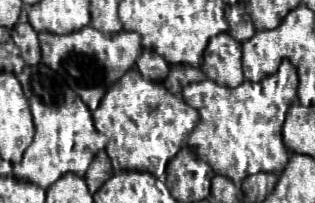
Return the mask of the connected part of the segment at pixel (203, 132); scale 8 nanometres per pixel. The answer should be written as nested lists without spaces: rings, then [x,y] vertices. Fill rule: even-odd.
[[[288,60],[280,64],[276,74],[266,77],[258,84],[250,80],[244,80],[236,88],[220,86],[212,80],[188,84],[182,90],[182,98],[200,114],[200,122],[188,138],[190,150],[208,162],[216,174],[222,174],[236,184],[240,184],[248,174],[256,172],[280,174],[290,158],[282,142],[282,124],[290,102],[296,98],[296,88],[298,74]]]

